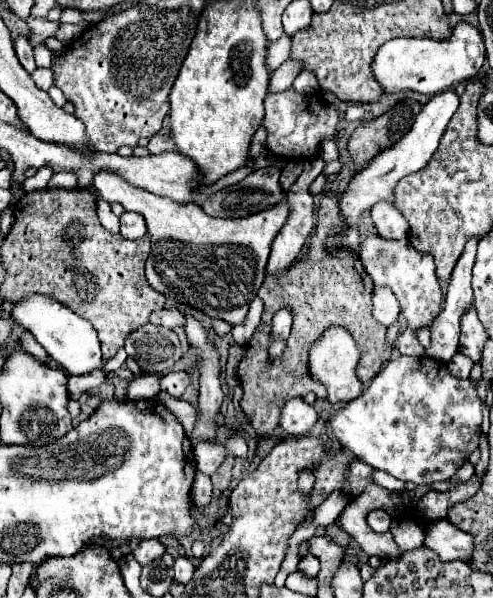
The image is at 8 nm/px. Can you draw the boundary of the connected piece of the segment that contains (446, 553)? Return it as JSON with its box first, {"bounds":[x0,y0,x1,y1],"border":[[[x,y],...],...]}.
{"bounds":[424,520,474,562],"border":[[[438,520],[428,524],[424,544],[430,550],[434,550],[444,562],[454,562],[454,560],[472,562],[472,554],[474,554],[472,536],[458,530],[448,520]]]}

